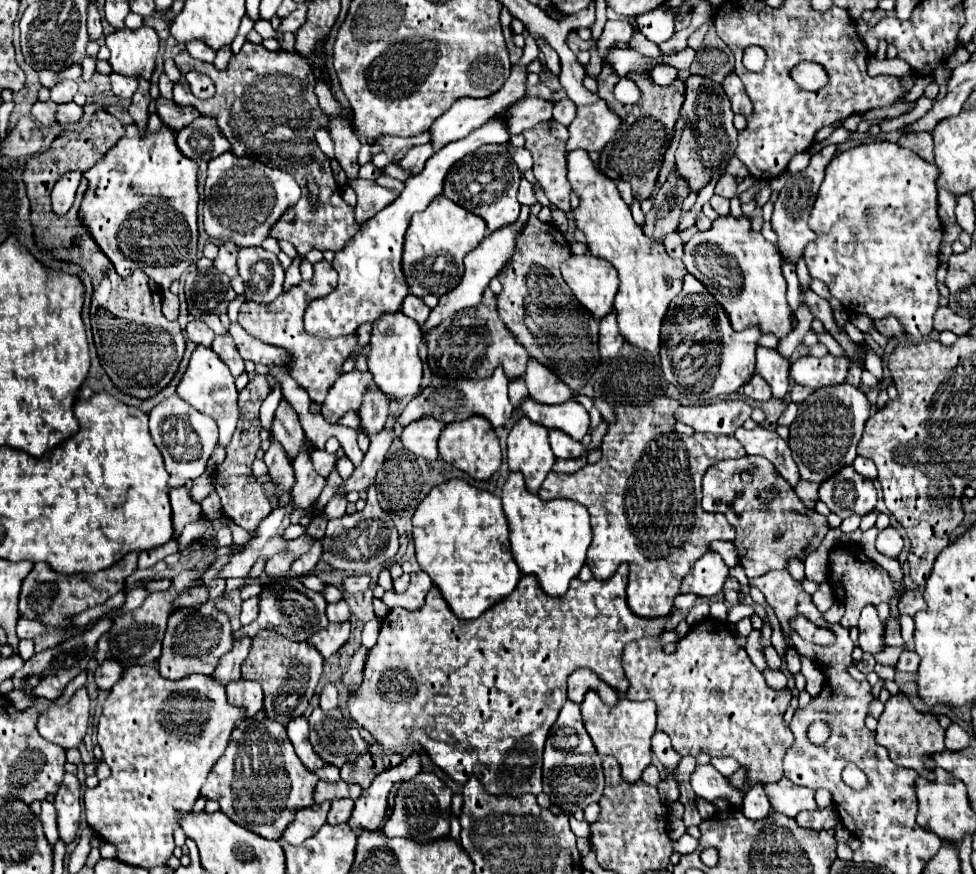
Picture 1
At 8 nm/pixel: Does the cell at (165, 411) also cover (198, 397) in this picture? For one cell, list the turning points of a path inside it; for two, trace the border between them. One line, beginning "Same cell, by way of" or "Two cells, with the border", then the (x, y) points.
Two cells, with the border (177, 394), (182, 400), (191, 404), (198, 412), (216, 421), (219, 428), (217, 445)

